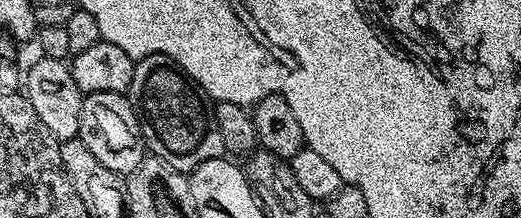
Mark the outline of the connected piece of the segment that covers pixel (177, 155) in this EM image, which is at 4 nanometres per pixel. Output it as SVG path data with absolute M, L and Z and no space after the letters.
M154 54L136 61L129 101L139 121L146 149L174 170L190 172L205 160L224 157L212 103L169 56Z

